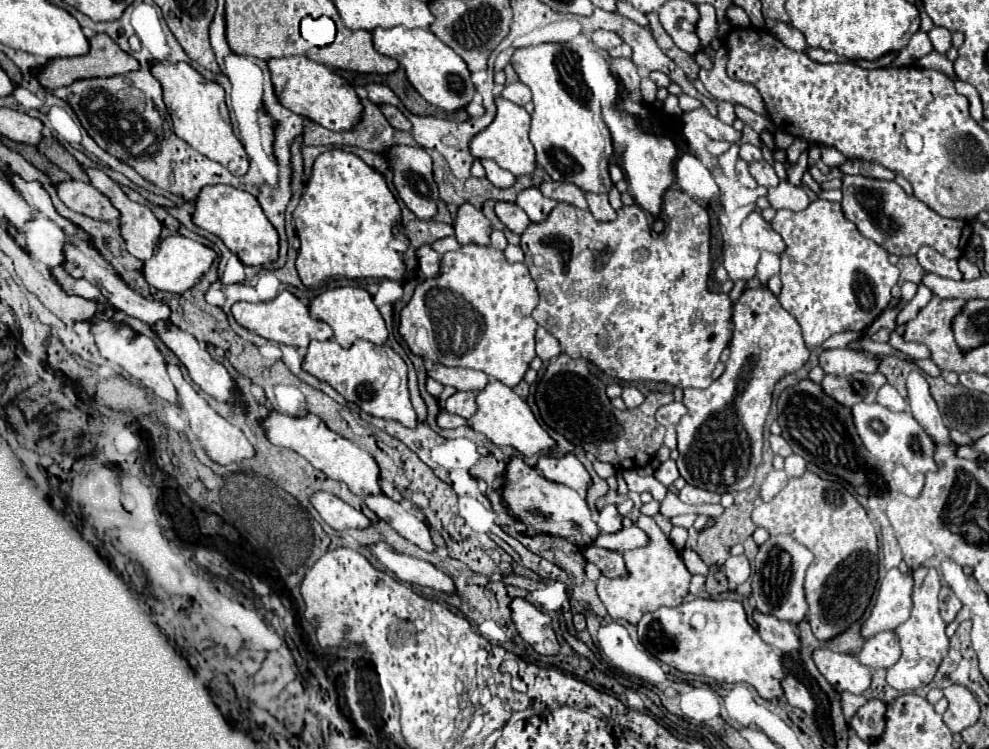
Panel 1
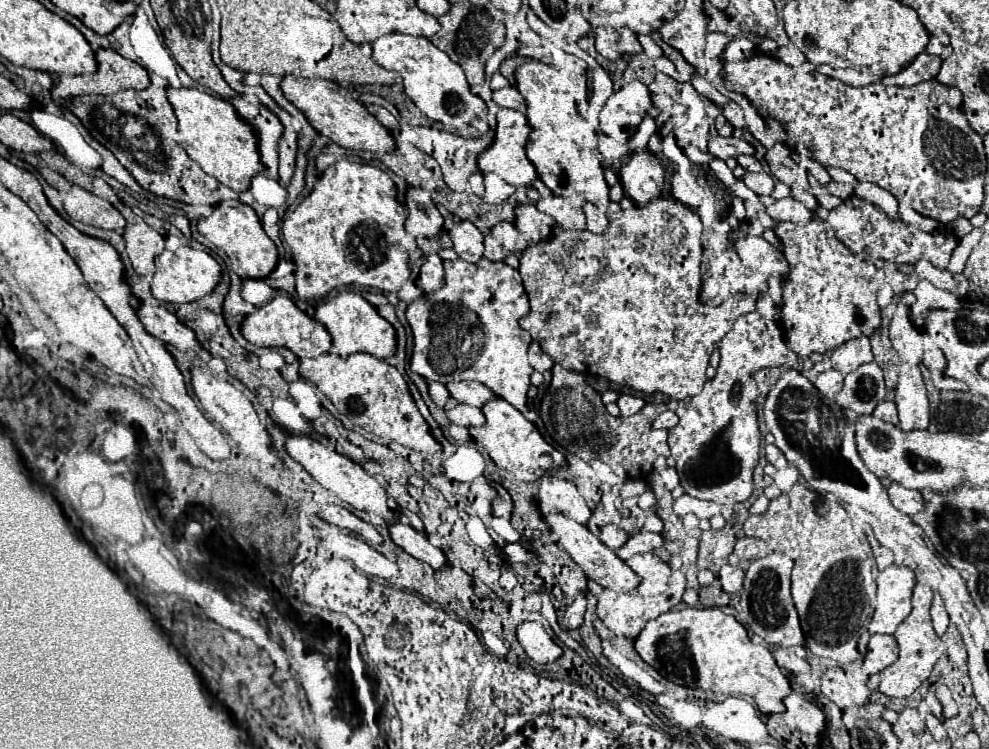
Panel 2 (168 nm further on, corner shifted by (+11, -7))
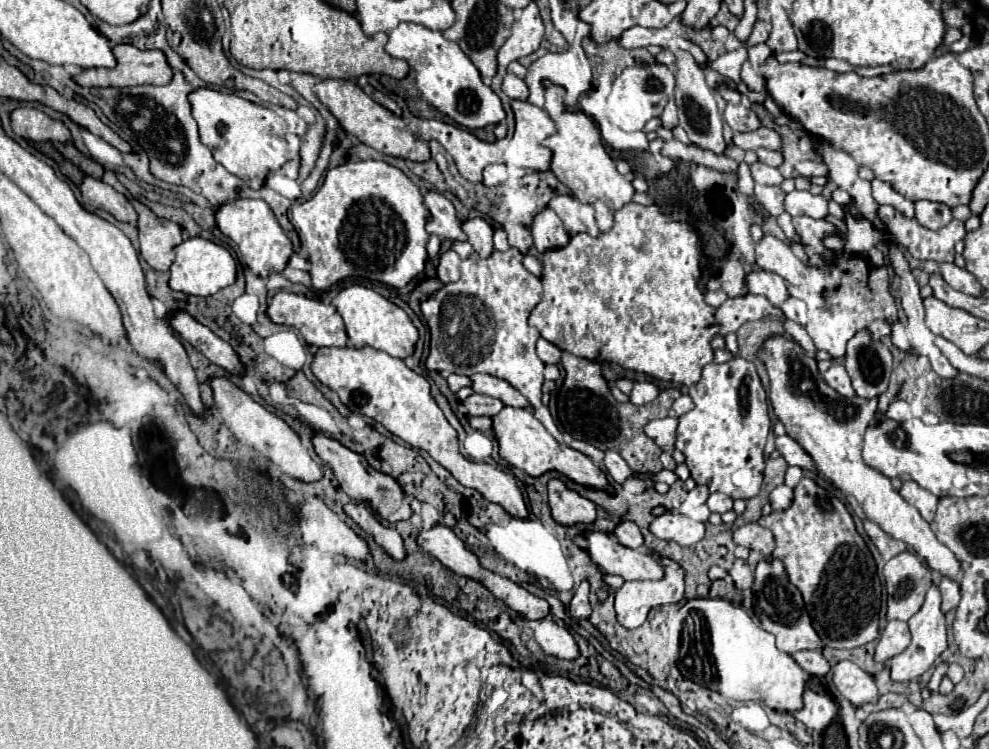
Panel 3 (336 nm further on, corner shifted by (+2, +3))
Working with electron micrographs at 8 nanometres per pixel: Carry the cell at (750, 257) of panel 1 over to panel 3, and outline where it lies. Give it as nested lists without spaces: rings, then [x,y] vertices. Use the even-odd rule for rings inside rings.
[[[766,270],[750,272],[750,274],[746,274],[744,282],[748,286],[748,292],[766,296],[774,306],[778,306],[780,302],[784,302],[788,298],[784,278],[774,272],[766,272]]]

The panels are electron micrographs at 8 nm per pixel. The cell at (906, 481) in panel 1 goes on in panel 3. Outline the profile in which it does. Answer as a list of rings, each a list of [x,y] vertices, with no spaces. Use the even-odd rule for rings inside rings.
[[[908,480],[908,482],[902,482],[900,496],[902,496],[908,504],[916,506],[916,508],[920,510],[920,514],[922,514],[928,522],[932,522],[934,512],[936,512],[938,498],[936,498],[930,490],[926,490],[926,488],[918,486],[914,480]]]

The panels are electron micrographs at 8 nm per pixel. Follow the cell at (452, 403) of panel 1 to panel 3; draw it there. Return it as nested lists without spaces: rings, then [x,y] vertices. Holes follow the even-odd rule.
[[[472,394],[468,396],[462,406],[468,410],[470,416],[496,416],[504,404],[496,398],[490,398],[490,396],[484,396],[484,394]]]

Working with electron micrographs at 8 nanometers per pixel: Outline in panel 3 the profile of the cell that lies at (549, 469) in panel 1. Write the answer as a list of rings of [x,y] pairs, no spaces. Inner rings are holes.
[[[550,478],[548,498],[554,520],[564,526],[592,524],[596,520],[596,504],[568,488],[560,478]]]

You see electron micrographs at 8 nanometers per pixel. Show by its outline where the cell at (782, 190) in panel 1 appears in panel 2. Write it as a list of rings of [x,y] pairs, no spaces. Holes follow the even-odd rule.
[[[783,198],[783,200],[775,200],[769,208],[765,208],[765,212],[775,220],[775,222],[783,222],[783,220],[789,220],[789,222],[797,222],[797,224],[803,224],[811,218],[811,212],[801,206],[799,202],[795,202],[793,198]]]

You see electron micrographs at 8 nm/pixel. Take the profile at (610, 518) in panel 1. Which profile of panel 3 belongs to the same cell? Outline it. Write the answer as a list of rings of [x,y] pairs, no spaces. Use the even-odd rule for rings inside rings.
[[[620,520],[614,528],[614,536],[618,538],[620,544],[624,544],[628,548],[640,548],[644,544],[644,538],[642,538],[638,526],[630,520]]]

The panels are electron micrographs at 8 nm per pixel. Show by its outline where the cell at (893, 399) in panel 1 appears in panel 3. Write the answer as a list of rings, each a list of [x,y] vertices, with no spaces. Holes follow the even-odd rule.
[[[894,400],[894,402],[890,402],[890,406],[888,406],[888,410],[886,410],[886,418],[898,420],[898,422],[910,420],[910,418],[912,418],[910,404],[908,404],[906,400]]]

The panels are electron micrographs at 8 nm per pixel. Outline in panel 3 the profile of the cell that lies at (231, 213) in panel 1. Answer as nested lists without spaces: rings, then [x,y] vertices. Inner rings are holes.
[[[236,198],[232,202],[222,204],[216,210],[216,224],[224,236],[234,240],[240,248],[244,264],[250,268],[252,274],[266,278],[272,272],[282,272],[292,250],[290,238],[280,228],[274,212],[264,200],[250,200],[250,198]]]

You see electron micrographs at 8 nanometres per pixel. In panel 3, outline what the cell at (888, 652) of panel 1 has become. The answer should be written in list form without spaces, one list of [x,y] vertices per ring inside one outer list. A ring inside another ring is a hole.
[[[892,620],[886,624],[878,646],[876,646],[876,654],[874,660],[876,662],[888,662],[890,658],[894,658],[896,654],[904,652],[910,644],[910,632],[908,632],[908,624],[900,622],[900,620]]]

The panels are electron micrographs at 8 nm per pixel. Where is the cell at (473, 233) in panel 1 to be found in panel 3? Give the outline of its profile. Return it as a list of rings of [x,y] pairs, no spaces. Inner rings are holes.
[[[468,218],[468,220],[464,220],[462,230],[468,236],[468,242],[472,244],[474,252],[478,252],[478,256],[486,258],[486,256],[490,256],[494,252],[494,246],[492,246],[494,228],[484,218]]]

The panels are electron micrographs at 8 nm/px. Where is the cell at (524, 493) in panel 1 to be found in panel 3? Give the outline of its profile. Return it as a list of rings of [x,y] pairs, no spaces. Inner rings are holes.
[[[586,532],[590,558],[606,572],[618,574],[624,580],[660,580],[662,566],[654,562],[654,558],[642,548],[632,550],[618,544],[612,532]]]

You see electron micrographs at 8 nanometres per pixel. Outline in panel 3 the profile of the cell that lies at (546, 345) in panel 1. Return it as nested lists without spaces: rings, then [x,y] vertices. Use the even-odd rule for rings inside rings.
[[[540,338],[538,344],[536,344],[536,350],[538,350],[538,356],[544,364],[558,364],[560,362],[560,356],[562,356],[562,350],[556,348],[554,344],[550,344],[548,340]]]

